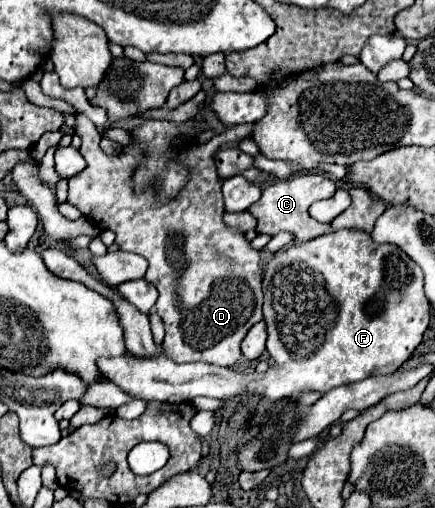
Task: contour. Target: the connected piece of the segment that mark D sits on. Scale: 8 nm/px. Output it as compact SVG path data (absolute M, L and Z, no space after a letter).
M77 114L77 134L81 136L83 144L79 152L87 160L87 168L69 180L69 204L77 206L85 218L95 222L101 230L113 230L117 236L117 244L121 250L135 252L143 256L149 262L149 270L145 274L145 280L155 284L159 298L155 304L157 314L161 316L165 324L165 340L163 348L165 354L175 362L209 362L217 366L233 366L241 356L241 340L249 332L253 324L257 324L261 316L263 306L263 292L261 292L261 276L263 270L259 268L259 252L251 248L251 244L245 240L245 234L239 228L229 228L223 222L223 194L221 184L215 168L213 154L223 144L239 142L246 139L255 124L239 124L227 128L223 134L213 136L207 144L191 144L187 150L181 150L177 154L177 160L189 169L189 181L179 192L177 198L161 204L153 192L153 184L147 184L147 190L141 194L135 194L133 188L133 172L137 170L137 164L143 156L141 150L129 150L115 156L105 154L99 148L97 130L93 128L93 122Z

